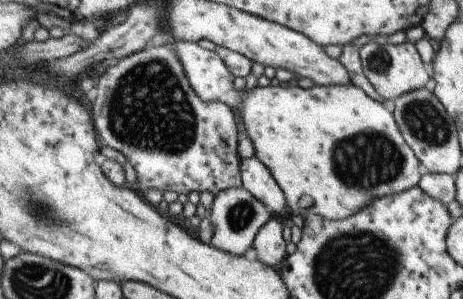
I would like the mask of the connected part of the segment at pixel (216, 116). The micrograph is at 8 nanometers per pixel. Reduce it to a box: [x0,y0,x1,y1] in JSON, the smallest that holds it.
[92,43,245,197]

